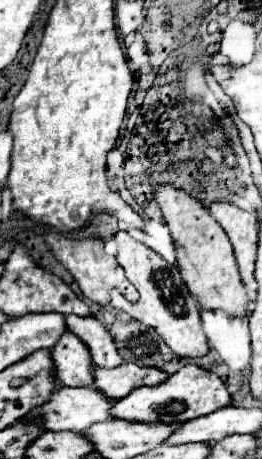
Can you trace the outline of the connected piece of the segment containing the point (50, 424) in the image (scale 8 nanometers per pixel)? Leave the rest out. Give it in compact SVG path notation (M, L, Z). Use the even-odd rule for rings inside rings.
M57 386L57 392L41 404L41 408L33 408L29 416L23 416L23 422L35 422L43 424L43 430L47 432L83 432L95 422L109 420L109 410L113 406L113 400L107 400L101 392L95 388L67 388L67 386Z

